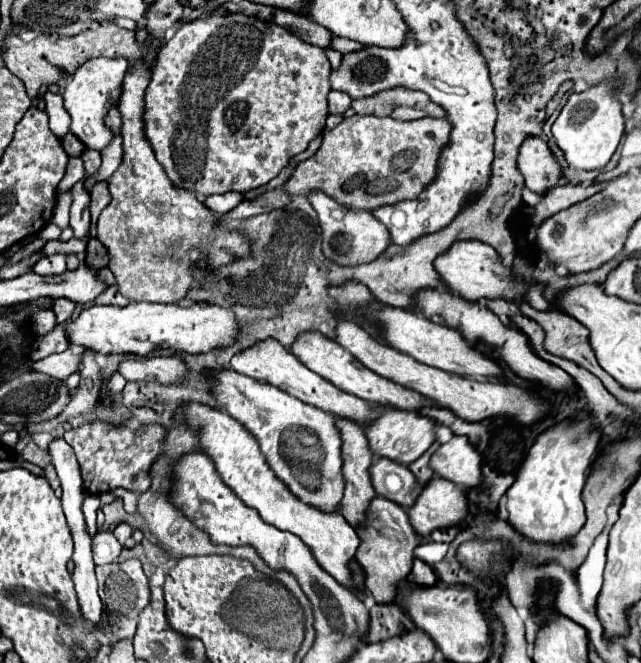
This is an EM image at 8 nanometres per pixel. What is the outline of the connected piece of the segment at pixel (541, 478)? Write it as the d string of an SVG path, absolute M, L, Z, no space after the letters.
M591 418L579 422L561 422L545 430L527 458L519 466L517 482L505 494L505 506L509 510L507 522L521 536L535 544L569 544L571 538L585 524L585 504L581 490L585 486L585 474L593 456L597 454L599 434L593 432Z

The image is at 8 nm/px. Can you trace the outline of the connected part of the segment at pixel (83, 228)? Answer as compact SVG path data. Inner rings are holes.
M83 180L71 188L73 204L71 204L71 228L75 232L75 238L85 240L91 226L91 214L89 214L89 192L83 188Z

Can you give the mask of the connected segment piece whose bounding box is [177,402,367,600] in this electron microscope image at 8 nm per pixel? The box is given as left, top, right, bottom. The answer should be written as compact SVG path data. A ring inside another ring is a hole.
M197 402L181 406L181 410L177 414L181 414L181 418L187 418L187 422L199 430L201 450L215 462L215 468L217 468L219 476L223 478L223 482L245 502L245 506L257 510L259 516L267 524L273 524L279 530L287 530L287 532L299 536L309 546L317 564L327 574L331 574L339 584L347 586L359 600L367 598L367 594L363 590L355 588L351 568L349 568L349 562L353 562L361 540L341 514L335 514L335 512L323 514L321 510L307 506L307 504L299 502L297 498L293 498L289 488L281 480L277 480L273 470L269 470L265 456L261 454L259 444L253 438L253 434L249 434L249 430L245 430L245 426L241 426L229 414L209 408L209 406L203 406L203 404L197 404Z

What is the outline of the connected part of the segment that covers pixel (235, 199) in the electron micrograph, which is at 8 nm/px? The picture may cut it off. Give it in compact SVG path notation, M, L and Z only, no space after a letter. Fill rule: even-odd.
M227 192L227 194L219 194L219 196L209 196L205 198L205 204L215 212L215 214L227 214L229 210L233 210L239 202L243 202L245 196L239 192Z

